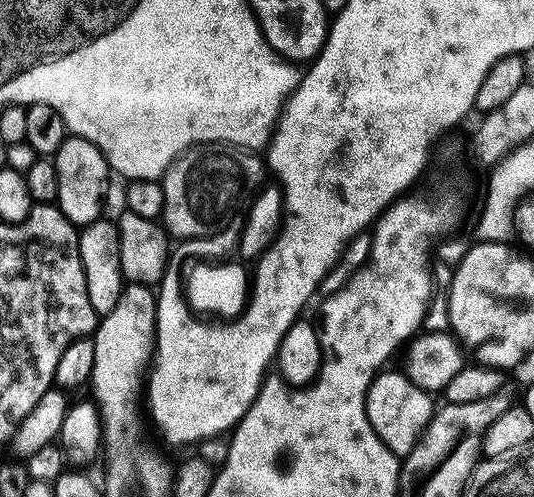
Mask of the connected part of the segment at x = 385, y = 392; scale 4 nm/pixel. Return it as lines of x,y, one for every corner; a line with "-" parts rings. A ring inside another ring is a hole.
380,370
372,383
365,389
365,410
369,417
369,425
373,425
373,433
381,437
381,441
394,455
404,457
413,449
418,439
430,422
437,408
432,392
423,391
402,370

